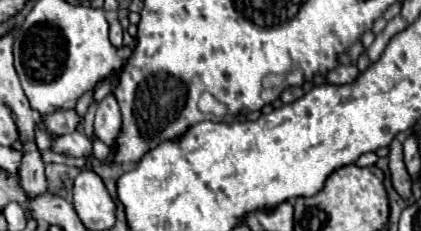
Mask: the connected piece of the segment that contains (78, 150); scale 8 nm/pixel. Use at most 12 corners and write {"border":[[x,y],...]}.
{"border":[[84,131],[58,137],[52,149],[66,157],[88,157],[92,141]]}

